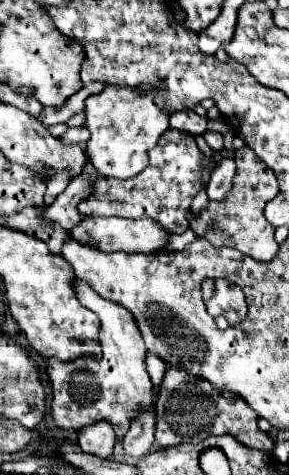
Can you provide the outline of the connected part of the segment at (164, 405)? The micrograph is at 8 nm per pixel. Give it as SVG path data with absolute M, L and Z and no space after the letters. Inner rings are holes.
M167 368L157 396L155 412L157 412L155 440L165 448L183 442L199 442L207 436L233 434L241 444L249 448L265 452L273 450L273 438L257 428L257 414L253 414L245 400L237 398L235 394L227 394L227 390L213 388L211 382L193 378L183 368Z

